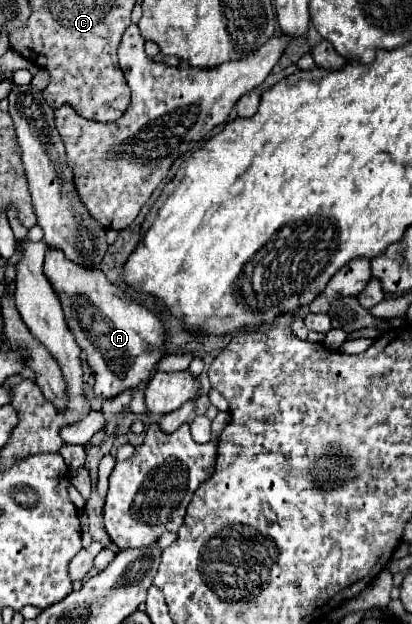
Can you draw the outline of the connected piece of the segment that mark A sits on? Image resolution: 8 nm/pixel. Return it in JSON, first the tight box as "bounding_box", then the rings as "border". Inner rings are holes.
{"bounding_box":[43,247,165,399],"border":[[[47,247],[43,271],[61,301],[77,345],[85,349],[87,363],[95,371],[95,395],[109,399],[147,381],[153,365],[163,355],[165,329],[161,321],[145,307],[131,301],[103,275],[103,271],[81,267],[65,259],[65,255],[53,247]]]}

